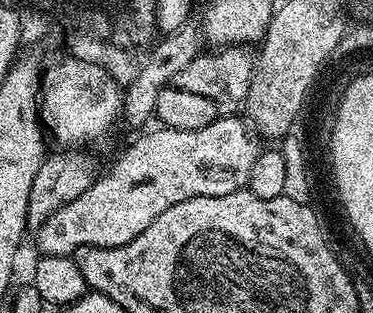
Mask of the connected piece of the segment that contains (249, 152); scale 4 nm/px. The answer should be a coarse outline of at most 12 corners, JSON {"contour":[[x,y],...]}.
{"contour":[[237,115],[158,126],[36,232],[44,256],[124,246],[176,202],[243,191]]}

